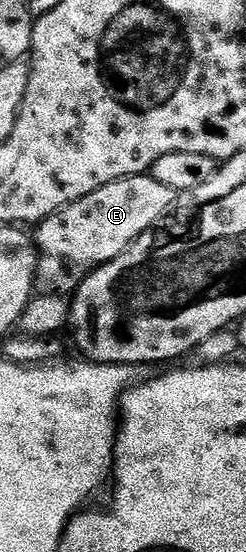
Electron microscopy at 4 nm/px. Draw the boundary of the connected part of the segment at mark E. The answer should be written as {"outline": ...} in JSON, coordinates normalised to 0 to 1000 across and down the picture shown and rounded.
{"outline":[[[565,317],[439,332],[439,339],[407,339],[407,346],[195,389],[146,409],[150,514],[187,527],[297,533],[358,496],[472,469],[585,418],[646,406],[703,380],[711,362],[711,342],[667,339],[630,321]]]}

